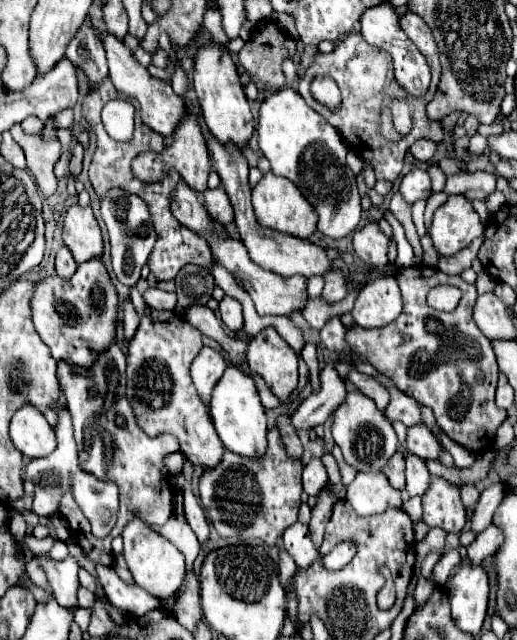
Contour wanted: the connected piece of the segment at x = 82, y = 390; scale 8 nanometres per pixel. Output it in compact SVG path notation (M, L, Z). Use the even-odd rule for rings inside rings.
M110 345L110 349L106 351L106 353L102 353L98 359L96 359L96 363L94 363L94 367L92 369L88 369L88 371L84 371L84 373L76 373L76 369L72 367L72 365L66 365L64 361L62 363L58 363L58 379L60 379L60 385L62 385L62 391L64 391L64 397L66 397L66 405L68 405L68 411L70 411L70 417L72 417L72 425L74 425L74 439L76 439L76 445L78 445L78 457L80 457L80 469L82 471L86 471L86 473L90 473L90 475L94 475L94 477L98 477L98 479L102 479L102 481L112 481L116 487L118 487L118 491L120 491L120 511L118 511L118 525L110 531L110 535L106 537L106 539L94 539L94 537L82 537L82 531L78 531L78 529L72 529L72 533L76 533L76 535L80 535L80 537L76 537L76 541L78 541L78 545L82 547L82 551L94 561L94 563L100 563L100 565L104 565L104 567L112 567L114 565L114 553L112 553L112 539L114 537L118 537L120 533L122 533L122 529L126 527L126 523L128 521L132 521L134 517L140 517L142 521L146 521L148 525L164 525L166 521L168 521L168 517L172 515L172 503L170 503L170 497L172 497L172 493L170 493L170 481L172 481L172 473L168 473L168 471L164 471L164 457L166 455L170 455L170 453L176 453L176 451L180 451L180 445L178 445L178 439L174 437L174 435L170 435L170 433L162 433L162 435L158 435L158 437L148 437L140 427L138 427L138 423L136 423L136 417L134 417L134 411L132 411L132 405L130 405L130 401L128 401L128 397L126 397L126 357L124 357L124 353L120 351L120 347L118 345ZM166 473L168 473L168 493L162 493L162 487L164 487L164 483L166 483Z

